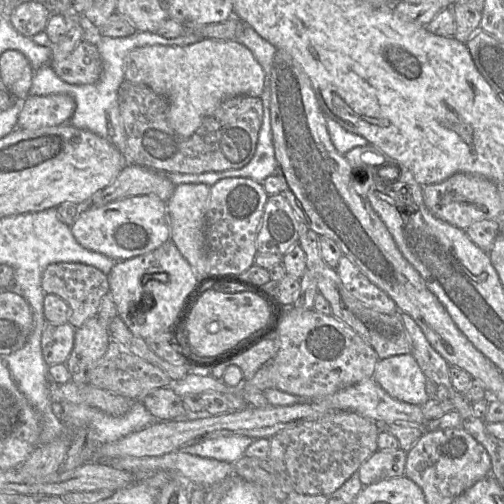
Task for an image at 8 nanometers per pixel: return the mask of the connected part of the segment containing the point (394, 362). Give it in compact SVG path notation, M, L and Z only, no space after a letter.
M411 353L378 360L373 379L386 393L396 400L422 406L430 399L425 391L427 378Z

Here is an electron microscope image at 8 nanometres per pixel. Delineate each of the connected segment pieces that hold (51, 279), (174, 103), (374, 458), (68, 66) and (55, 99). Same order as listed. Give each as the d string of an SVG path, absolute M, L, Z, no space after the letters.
M82 263L50 264L43 271L41 285L45 294L55 294L68 304L68 324L75 329L97 316L102 298L109 292L107 275L93 266Z
M210 38L201 39L200 41L187 46L152 45L135 48L130 51L125 58L124 77L125 80L130 83L137 85L145 85L149 87L154 92L163 95L168 100L168 123L171 128L173 128L178 134L183 137L191 136L200 126L203 119L209 116L224 100L234 96L260 97L263 92L265 78L261 65L258 63L252 52L246 46L237 42L236 40L218 40Z
M377 450L358 469L359 479L363 486L383 479L404 476L406 453L397 450Z
M82 40L64 59L50 60L48 64L62 81L72 85L96 83L103 68L96 45L86 40Z
M67 94L28 95L21 102L17 128L22 130L35 131L69 123L75 111L75 101Z

